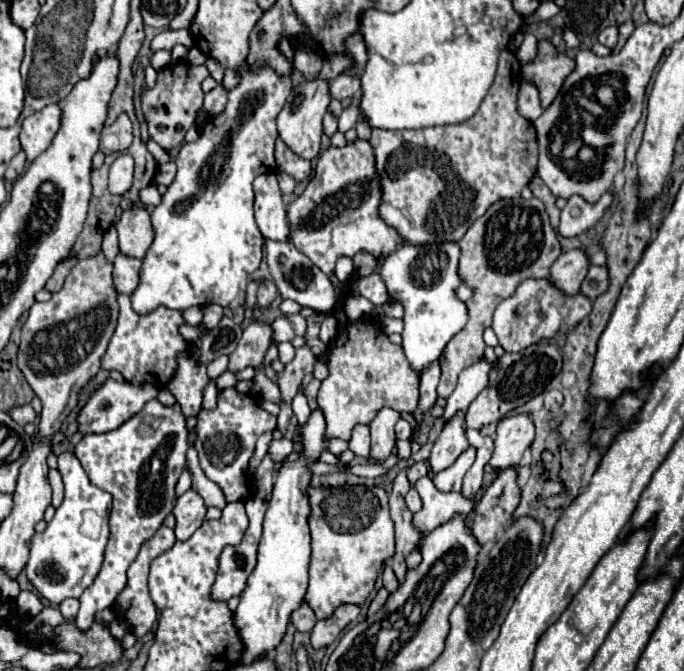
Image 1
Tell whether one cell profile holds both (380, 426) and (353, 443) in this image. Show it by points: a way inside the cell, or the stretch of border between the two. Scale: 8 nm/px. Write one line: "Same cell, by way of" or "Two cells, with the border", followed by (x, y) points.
Two cells, with the border (366, 460), (369, 456), (369, 447), (371, 440), (370, 429), (368, 425)

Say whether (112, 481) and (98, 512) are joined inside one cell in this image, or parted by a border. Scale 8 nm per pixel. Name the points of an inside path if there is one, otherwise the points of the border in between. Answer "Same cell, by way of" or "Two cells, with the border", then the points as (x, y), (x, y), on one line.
Two cells, with the border (73, 452), (84, 467), (89, 481), (94, 486), (108, 491), (113, 498), (113, 506), (109, 515), (109, 540), (101, 567)

